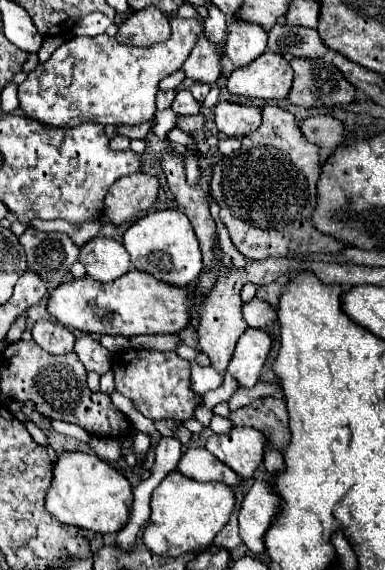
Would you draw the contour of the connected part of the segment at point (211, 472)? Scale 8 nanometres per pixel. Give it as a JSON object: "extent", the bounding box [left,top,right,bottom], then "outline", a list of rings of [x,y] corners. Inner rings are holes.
{"extent":[178,448,242,488],"outline":[[[188,448],[178,462],[178,472],[198,482],[224,482],[230,488],[240,486],[242,482],[234,470],[228,470],[228,466],[214,458],[206,448]]]}

